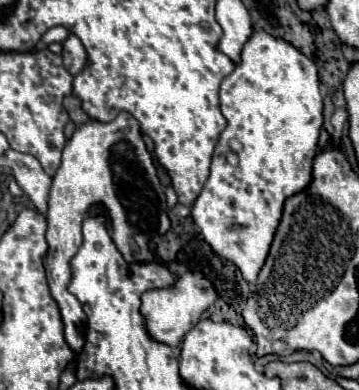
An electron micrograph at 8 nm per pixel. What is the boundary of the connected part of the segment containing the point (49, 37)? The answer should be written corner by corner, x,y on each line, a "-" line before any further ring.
57,26
49,29
41,38
41,40
49,45
51,43
61,43
63,42
68,36
70,32
63,26

